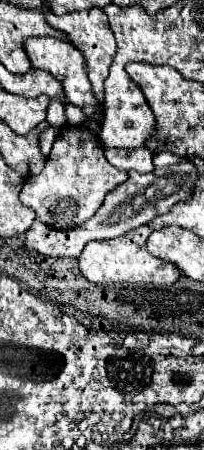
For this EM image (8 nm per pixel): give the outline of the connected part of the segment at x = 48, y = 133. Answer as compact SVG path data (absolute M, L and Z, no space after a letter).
M49 126L48 128L46 128L41 136L40 136L40 140L39 140L39 145L41 148L41 152L45 157L48 157L48 155L50 154L52 145L55 141L55 139L58 136L58 131L57 129Z

